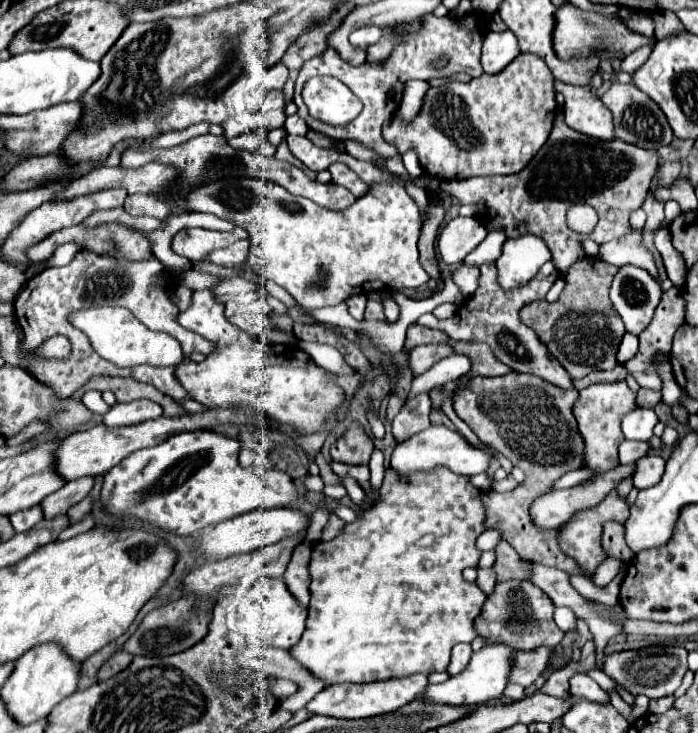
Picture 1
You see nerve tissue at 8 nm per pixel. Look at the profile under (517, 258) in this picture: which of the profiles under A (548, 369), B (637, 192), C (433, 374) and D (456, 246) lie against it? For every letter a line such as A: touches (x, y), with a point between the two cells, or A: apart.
A: touches (518, 287)
B: touches (542, 240)
C: apart
D: apart

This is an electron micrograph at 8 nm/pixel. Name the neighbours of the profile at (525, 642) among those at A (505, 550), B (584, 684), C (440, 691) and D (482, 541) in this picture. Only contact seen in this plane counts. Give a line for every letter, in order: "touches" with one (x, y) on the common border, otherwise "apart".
A: touches (512, 579)
B: apart
C: touches (502, 644)
D: apart

